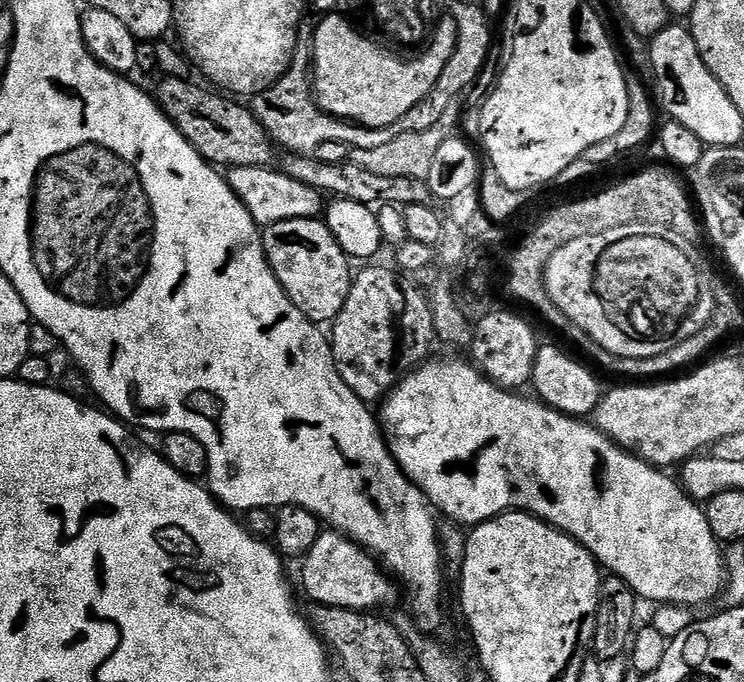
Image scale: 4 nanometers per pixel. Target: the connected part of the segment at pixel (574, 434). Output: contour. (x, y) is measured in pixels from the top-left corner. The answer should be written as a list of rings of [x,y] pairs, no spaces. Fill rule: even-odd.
[[[435,360],[427,362],[408,373],[383,401],[384,409],[378,412],[382,421],[382,431],[387,439],[388,447],[392,450],[393,458],[400,463],[400,469],[408,475],[423,490],[428,497],[429,504],[441,517],[446,516],[451,523],[461,526],[475,526],[501,516],[503,512],[528,512],[545,520],[547,524],[554,525],[560,532],[566,533],[570,538],[578,541],[590,552],[596,563],[605,573],[622,578],[632,587],[641,601],[653,600],[656,606],[692,604],[708,604],[716,595],[721,595],[726,583],[725,557],[722,555],[722,545],[714,538],[710,530],[710,522],[706,518],[704,508],[693,500],[675,479],[668,477],[667,471],[638,459],[630,452],[617,447],[613,440],[609,440],[599,428],[575,416],[565,416],[555,408],[549,408],[539,399],[523,400],[520,394],[512,390],[505,390],[492,380],[489,380],[475,364],[464,360]]]

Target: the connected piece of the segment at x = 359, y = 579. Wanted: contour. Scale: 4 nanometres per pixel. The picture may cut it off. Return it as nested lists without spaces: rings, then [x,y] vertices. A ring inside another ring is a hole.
[[[335,530],[321,531],[313,548],[303,557],[302,563],[304,563],[304,592],[312,604],[325,604],[370,613],[384,610],[380,608],[393,607],[391,604],[396,600],[397,585],[389,579],[376,557]]]

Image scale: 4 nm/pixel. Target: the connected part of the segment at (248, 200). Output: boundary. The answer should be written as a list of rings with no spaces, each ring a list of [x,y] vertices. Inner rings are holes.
[[[238,166],[229,168],[226,172],[228,184],[238,194],[242,206],[250,212],[250,218],[260,225],[261,229],[274,226],[283,220],[306,218],[315,220],[325,211],[325,197],[318,190],[306,186],[306,182],[298,182],[298,178],[290,178],[283,170],[269,166]]]

